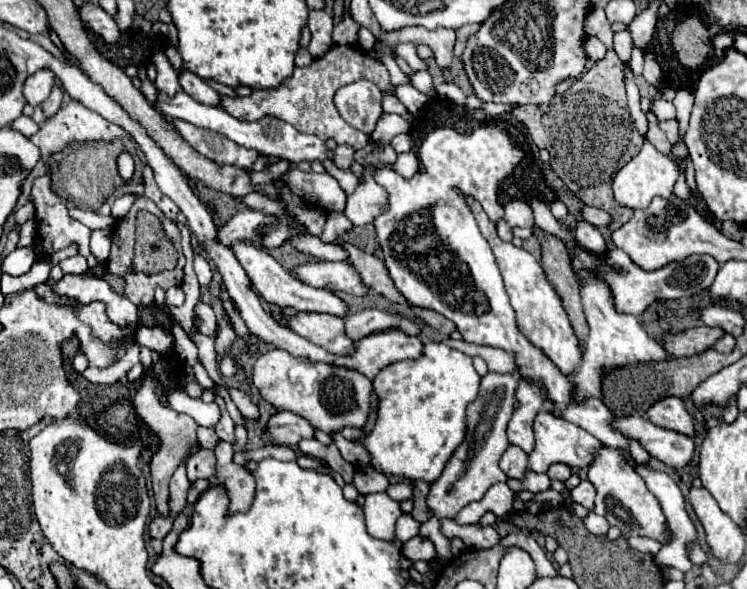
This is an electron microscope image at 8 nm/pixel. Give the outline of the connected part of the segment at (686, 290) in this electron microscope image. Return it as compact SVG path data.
M574 246L572 266L574 266L574 270L588 268L592 272L598 272L612 288L618 312L628 312L634 316L644 312L654 300L676 300L676 298L686 298L686 296L698 296L714 282L716 272L720 268L720 264L712 256L702 254L702 256L688 256L682 262L670 262L658 270L648 272L648 270L642 270L640 266L636 266L630 260L630 256L618 248L610 248L604 258L598 258L598 256L582 250L580 246Z

